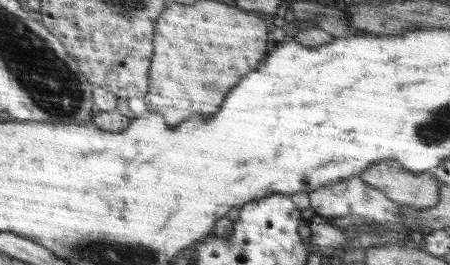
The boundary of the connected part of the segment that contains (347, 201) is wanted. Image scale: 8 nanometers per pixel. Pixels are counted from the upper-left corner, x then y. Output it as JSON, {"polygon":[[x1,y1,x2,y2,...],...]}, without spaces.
{"polygon":[[351,176,338,182,329,183,309,192,310,206,315,209,317,215,328,219,343,217,346,215,359,215,377,223,402,223,401,204,391,200,381,188,373,187,360,176]]}

